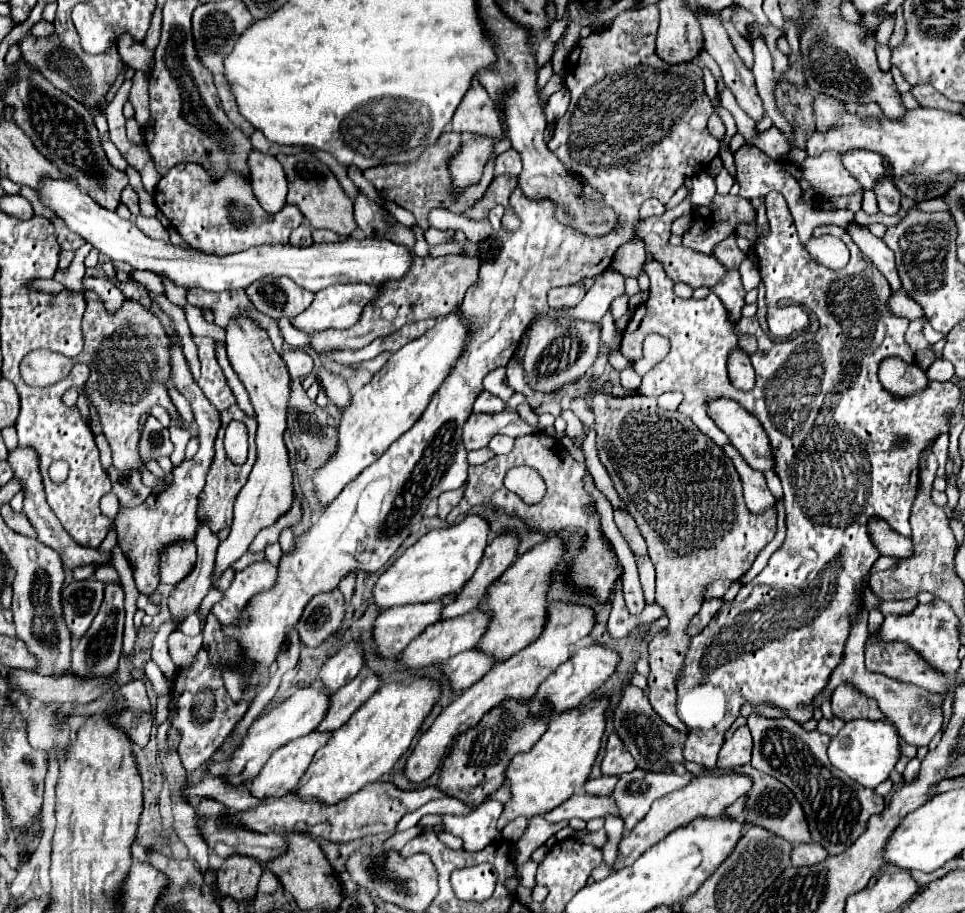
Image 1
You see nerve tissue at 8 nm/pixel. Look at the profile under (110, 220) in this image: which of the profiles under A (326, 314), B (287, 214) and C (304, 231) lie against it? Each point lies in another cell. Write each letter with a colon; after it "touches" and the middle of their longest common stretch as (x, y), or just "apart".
A: touches (346, 283)
B: touches (237, 251)
C: touches (300, 244)

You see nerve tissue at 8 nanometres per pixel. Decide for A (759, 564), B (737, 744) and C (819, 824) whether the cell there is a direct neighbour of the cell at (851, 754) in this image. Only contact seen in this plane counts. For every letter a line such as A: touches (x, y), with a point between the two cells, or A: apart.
A: apart
B: apart
C: touches (842, 771)

